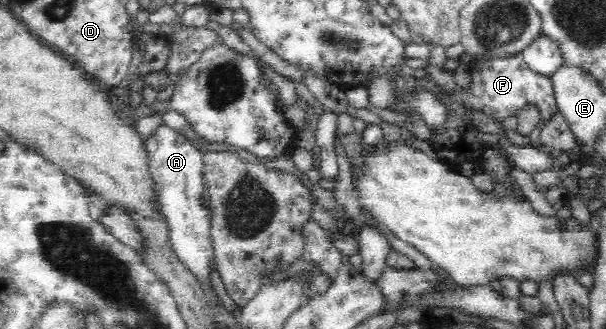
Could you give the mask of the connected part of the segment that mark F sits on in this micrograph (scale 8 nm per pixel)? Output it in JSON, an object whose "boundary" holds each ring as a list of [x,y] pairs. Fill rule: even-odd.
{"boundary":[[[521,54],[512,58],[476,61],[471,70],[472,89],[459,90],[459,102],[467,104],[469,108],[477,109],[499,121],[516,116],[523,107],[529,104],[539,110],[543,119],[547,121],[560,113],[552,81],[548,77],[531,71],[525,65]]]}

